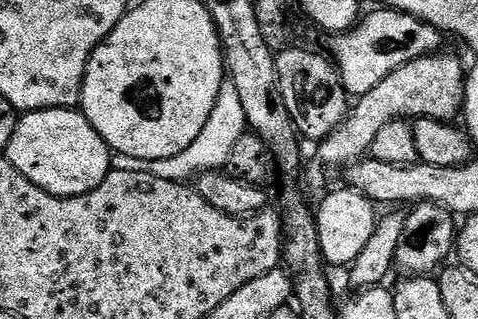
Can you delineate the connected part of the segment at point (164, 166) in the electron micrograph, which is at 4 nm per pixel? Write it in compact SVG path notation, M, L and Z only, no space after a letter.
M230 78L224 79L221 90L217 94L217 102L209 114L209 122L201 126L201 134L191 143L185 151L173 158L164 160L146 160L145 158L129 158L128 156L112 155L111 170L133 170L134 172L148 172L157 178L166 180L186 181L186 176L197 178L202 172L217 172L226 169L229 154L233 151L237 138L241 138L248 131L245 110L241 106L241 98L237 95L237 86L233 86Z

